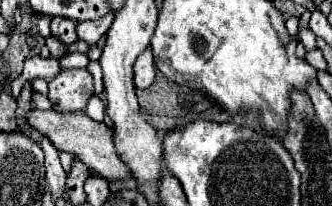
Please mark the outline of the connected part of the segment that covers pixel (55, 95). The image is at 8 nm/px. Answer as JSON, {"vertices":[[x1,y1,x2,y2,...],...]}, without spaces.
{"vertices":[[84,68,60,70,48,82,48,100,52,108,60,112,84,110,92,94,94,94,92,74]]}

